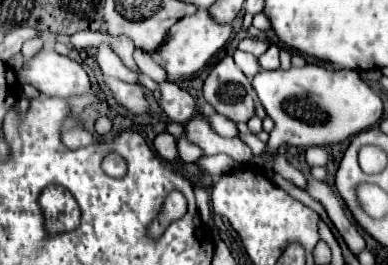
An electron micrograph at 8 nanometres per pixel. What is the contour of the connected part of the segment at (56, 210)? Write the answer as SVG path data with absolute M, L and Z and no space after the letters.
M51 185L45 188L38 202L43 211L43 219L45 219L45 231L51 237L73 231L75 225L79 225L81 221L79 205L75 197L71 195L71 191L67 191L65 187Z

